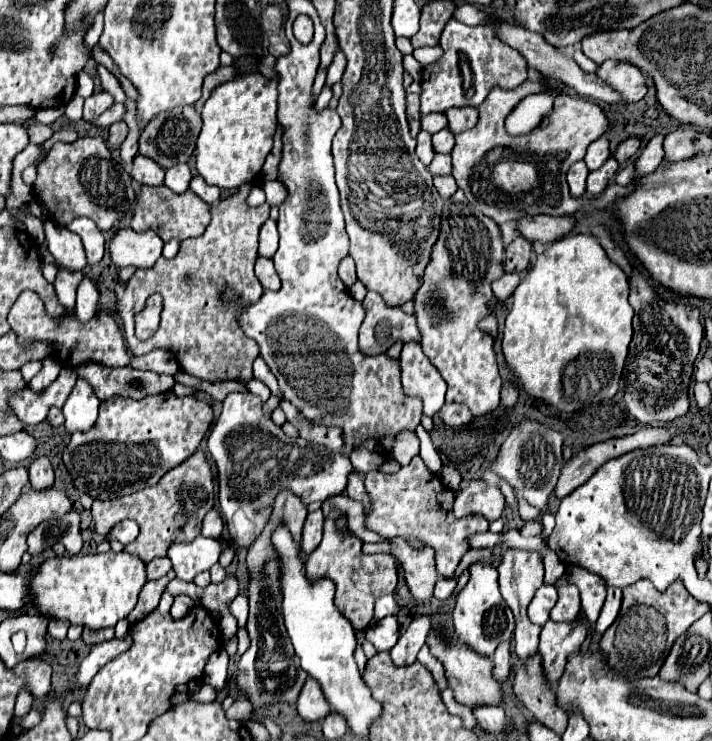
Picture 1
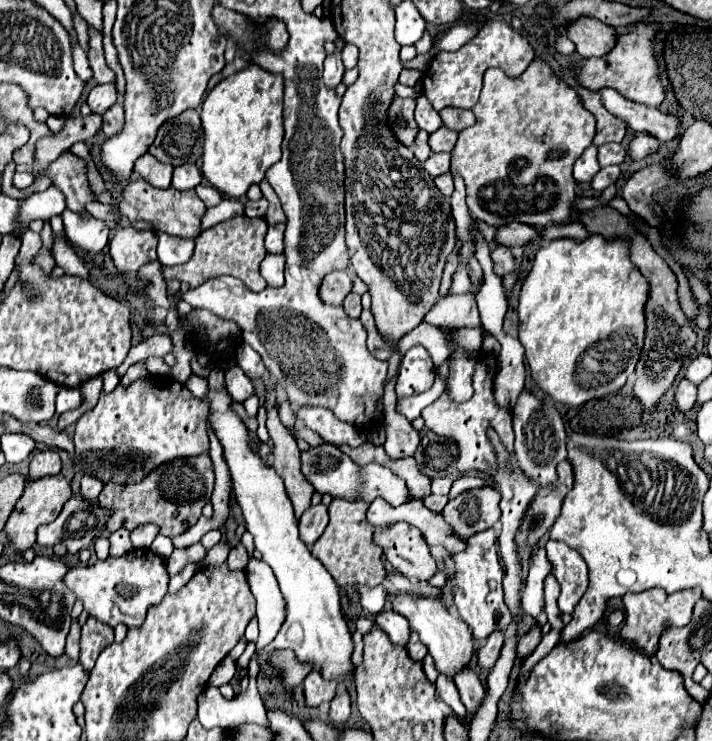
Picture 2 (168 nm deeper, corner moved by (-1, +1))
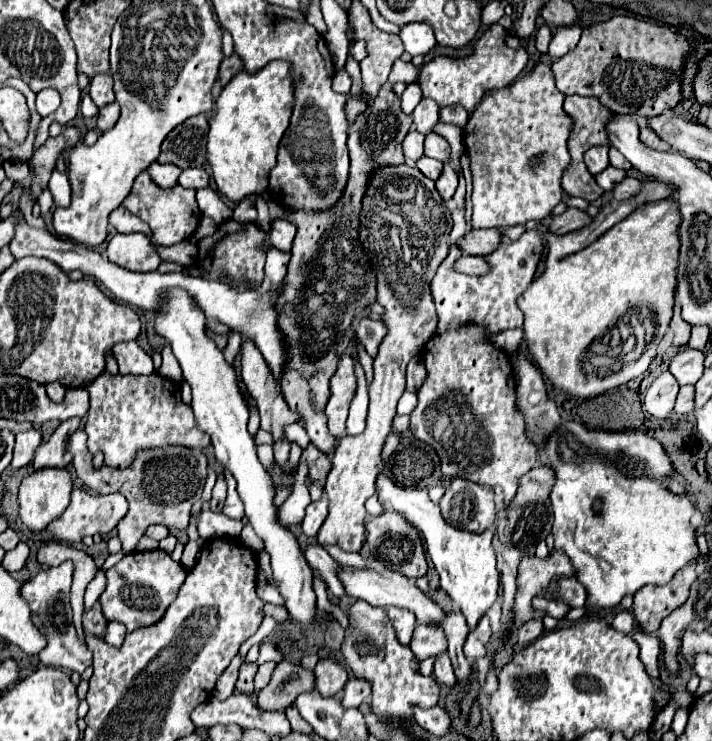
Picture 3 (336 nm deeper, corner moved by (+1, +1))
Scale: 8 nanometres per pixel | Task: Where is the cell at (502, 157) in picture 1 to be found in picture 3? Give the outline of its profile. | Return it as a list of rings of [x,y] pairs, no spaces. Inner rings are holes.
[[[539,62],[511,86],[491,90],[483,96],[465,126],[465,150],[471,168],[471,224],[473,228],[511,228],[529,220],[543,220],[561,202],[561,176],[571,164],[569,136],[573,118],[563,110],[563,94],[555,88],[551,66]]]

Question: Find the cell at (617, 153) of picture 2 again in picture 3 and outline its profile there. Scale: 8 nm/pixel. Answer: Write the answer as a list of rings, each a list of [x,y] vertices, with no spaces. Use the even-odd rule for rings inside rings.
[[[609,148],[609,162],[611,162],[611,166],[615,166],[615,168],[621,168],[621,170],[629,170],[631,168],[631,164],[629,164],[629,160],[617,150],[617,148]]]

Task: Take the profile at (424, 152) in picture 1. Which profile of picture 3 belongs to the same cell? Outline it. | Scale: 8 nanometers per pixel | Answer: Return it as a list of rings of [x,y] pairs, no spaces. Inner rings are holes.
[[[409,130],[409,134],[403,140],[403,154],[407,164],[413,166],[423,156],[423,140],[425,140],[425,134],[417,130]]]

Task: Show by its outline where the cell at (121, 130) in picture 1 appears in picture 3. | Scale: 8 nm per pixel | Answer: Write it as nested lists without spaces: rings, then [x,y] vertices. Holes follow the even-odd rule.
[[[113,102],[113,104],[107,104],[99,110],[99,116],[97,116],[97,128],[101,132],[107,132],[109,128],[115,126],[115,122],[119,120],[119,104]]]

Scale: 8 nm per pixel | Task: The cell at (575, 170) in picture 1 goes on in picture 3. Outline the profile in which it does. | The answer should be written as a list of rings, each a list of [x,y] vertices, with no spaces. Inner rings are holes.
[[[593,146],[585,152],[585,164],[587,164],[587,170],[595,176],[599,174],[601,170],[605,170],[609,166],[609,158],[607,158],[607,150],[609,146]]]

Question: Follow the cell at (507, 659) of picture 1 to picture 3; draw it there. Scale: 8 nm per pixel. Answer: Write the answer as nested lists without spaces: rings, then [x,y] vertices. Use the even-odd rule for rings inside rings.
[[[483,616],[483,620],[479,622],[479,628],[475,628],[475,632],[469,632],[467,644],[465,644],[465,656],[471,664],[475,664],[477,658],[487,654],[487,644],[489,644],[491,636],[493,636],[493,632],[489,626],[489,618]]]

